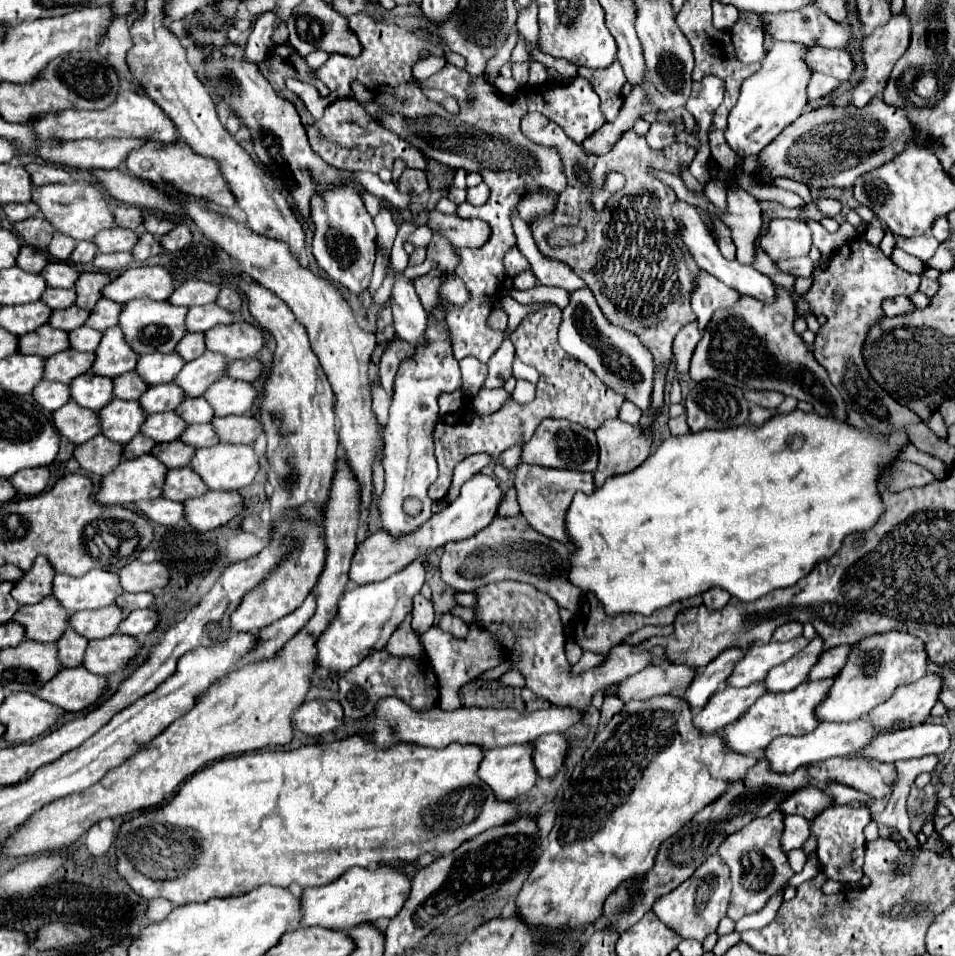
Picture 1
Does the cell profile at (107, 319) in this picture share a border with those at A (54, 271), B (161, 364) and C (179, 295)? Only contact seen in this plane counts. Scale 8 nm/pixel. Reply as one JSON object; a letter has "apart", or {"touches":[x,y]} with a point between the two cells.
{"A":"apart","B":"apart","C":"apart"}

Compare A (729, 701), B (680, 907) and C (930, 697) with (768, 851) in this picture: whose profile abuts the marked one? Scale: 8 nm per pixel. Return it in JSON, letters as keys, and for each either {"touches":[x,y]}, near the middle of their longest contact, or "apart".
{"A":"apart","B":{"touches":[730,880]},"C":"apart"}

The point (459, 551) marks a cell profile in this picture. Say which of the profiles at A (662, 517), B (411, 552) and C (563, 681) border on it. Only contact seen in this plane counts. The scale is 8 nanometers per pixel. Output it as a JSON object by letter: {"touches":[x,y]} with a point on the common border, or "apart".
{"A":{"touches":[568,567]},"B":{"touches":[472,535]},"C":{"touches":[522,582]}}

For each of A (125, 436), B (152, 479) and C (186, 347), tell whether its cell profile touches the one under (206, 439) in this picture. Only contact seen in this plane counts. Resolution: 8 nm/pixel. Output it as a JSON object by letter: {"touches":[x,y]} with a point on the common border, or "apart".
{"A":"apart","B":"apart","C":"apart"}

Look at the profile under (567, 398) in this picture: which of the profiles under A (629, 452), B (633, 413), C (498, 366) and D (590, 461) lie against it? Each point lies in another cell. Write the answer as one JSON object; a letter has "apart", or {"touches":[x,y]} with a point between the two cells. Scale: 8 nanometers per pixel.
{"A":{"touches":[604,421]},"B":{"touches":[619,408]},"C":{"touches":[513,344]},"D":{"touches":[560,418]}}

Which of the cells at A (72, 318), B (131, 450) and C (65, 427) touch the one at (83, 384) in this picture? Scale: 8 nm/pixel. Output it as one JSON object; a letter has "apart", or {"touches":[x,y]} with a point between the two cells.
{"A":"apart","B":"apart","C":{"touches":[83,406]}}

